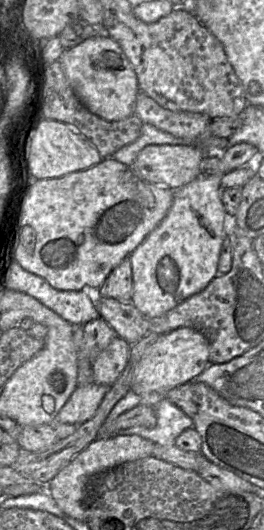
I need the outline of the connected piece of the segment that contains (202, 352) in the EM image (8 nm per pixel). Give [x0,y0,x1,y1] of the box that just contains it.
[130,327,210,397]

